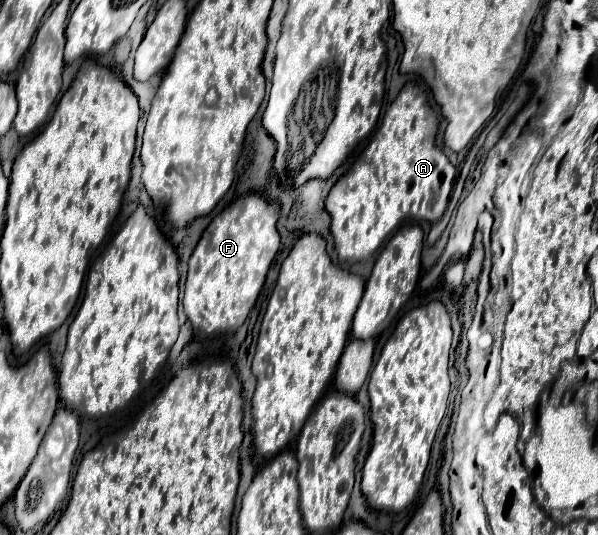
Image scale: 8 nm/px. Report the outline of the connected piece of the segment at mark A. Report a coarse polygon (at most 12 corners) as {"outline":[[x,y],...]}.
{"outline":[[405,84],[325,200],[339,260],[408,216],[437,222],[457,170]]}

